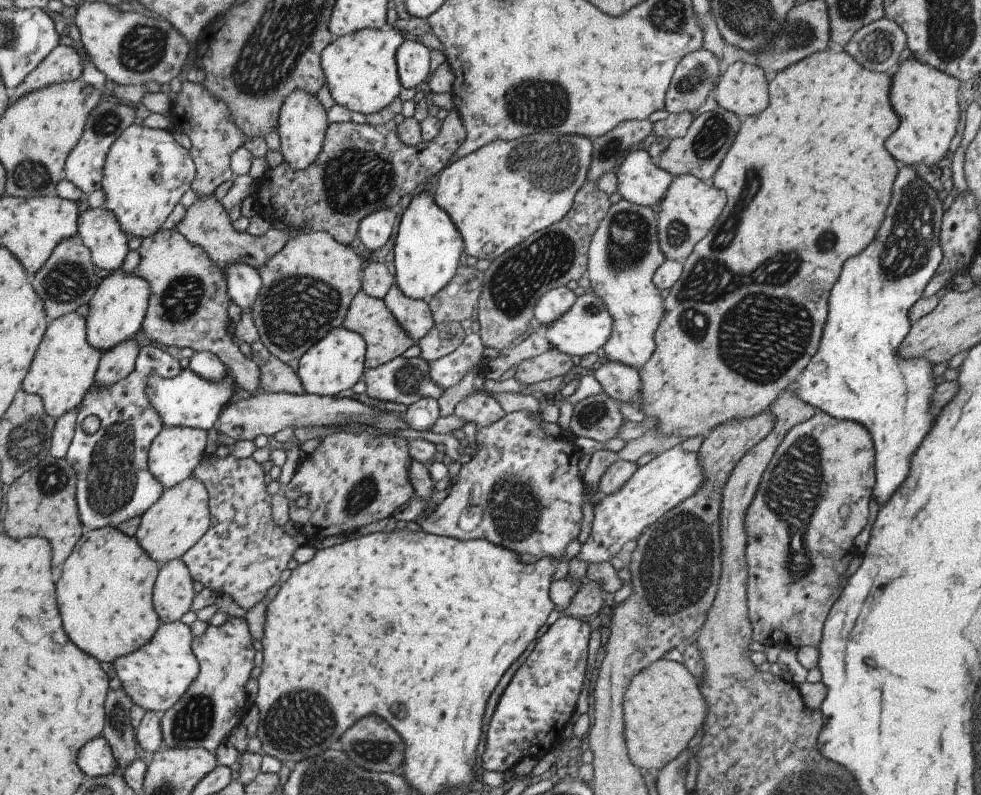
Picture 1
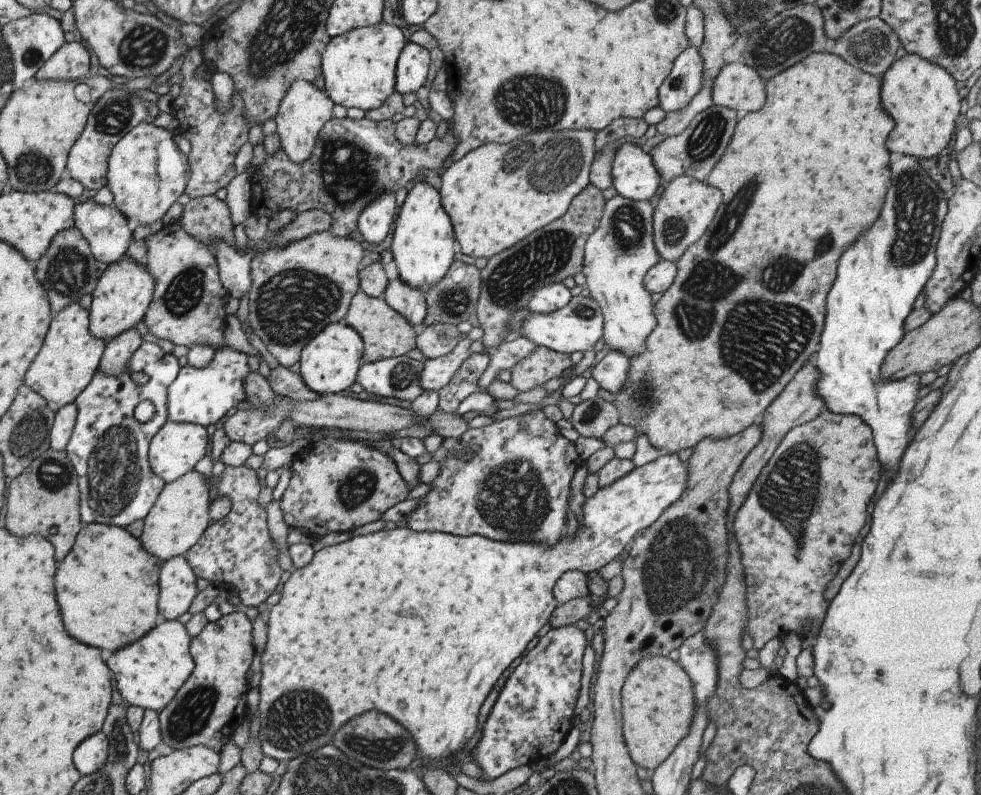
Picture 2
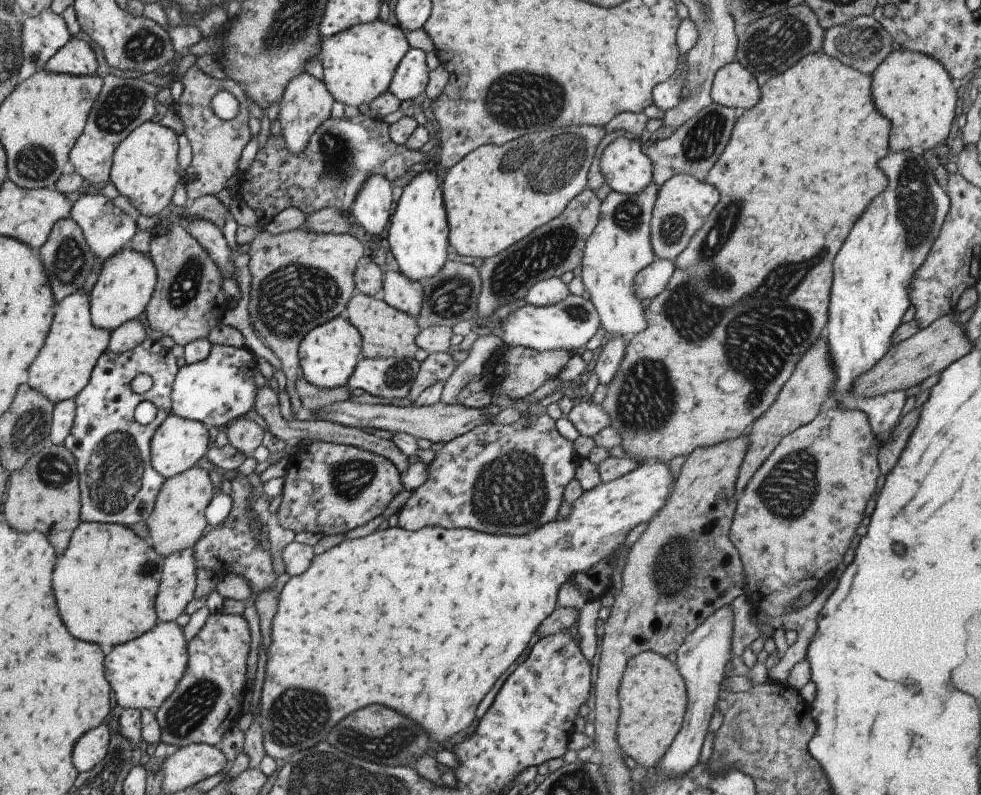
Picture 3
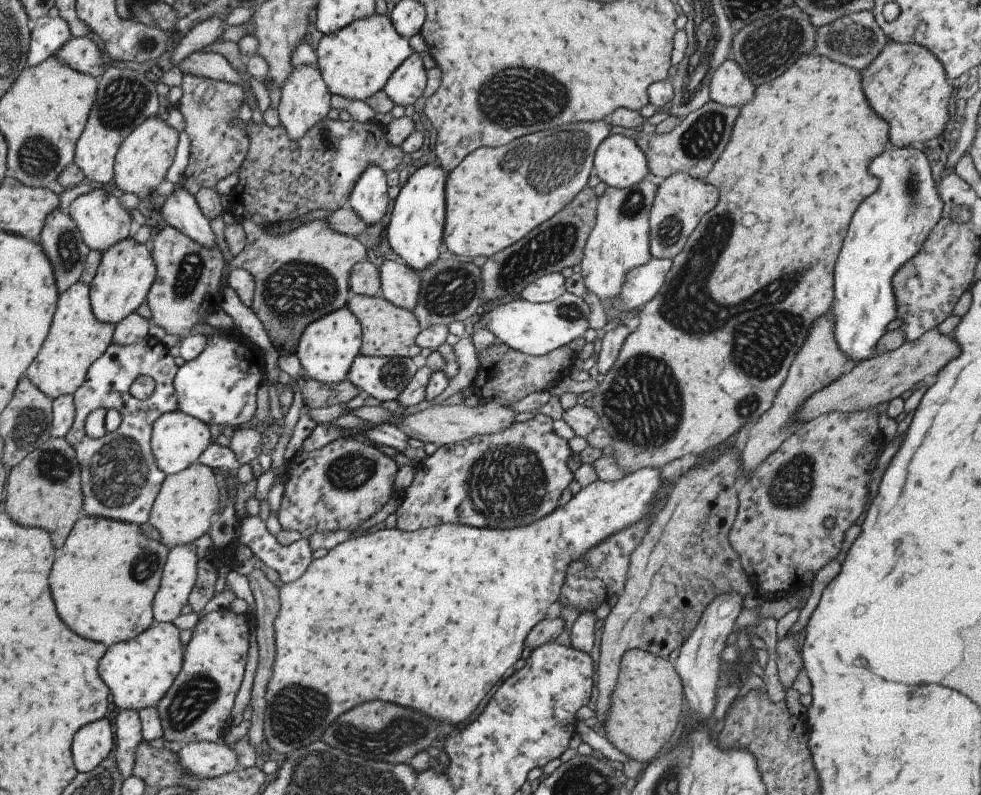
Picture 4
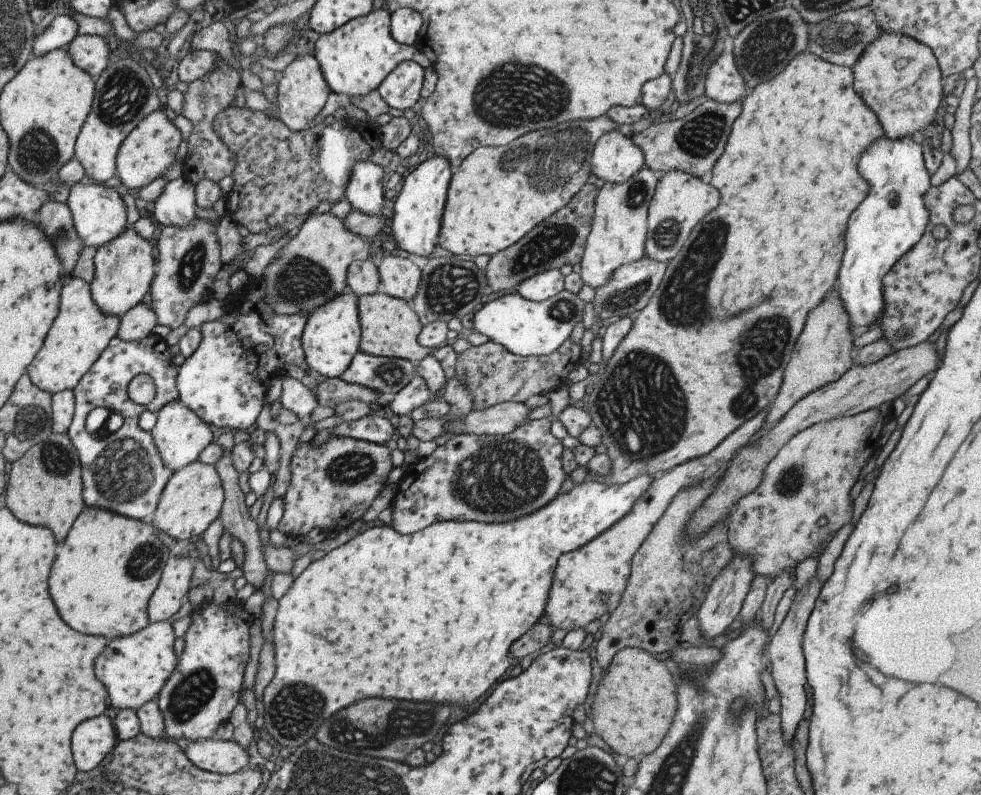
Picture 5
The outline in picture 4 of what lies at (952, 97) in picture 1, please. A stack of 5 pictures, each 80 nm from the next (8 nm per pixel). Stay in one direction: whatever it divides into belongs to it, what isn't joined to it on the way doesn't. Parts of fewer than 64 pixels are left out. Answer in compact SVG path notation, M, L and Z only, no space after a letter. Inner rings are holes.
M887 40L883 48L861 72L861 88L869 106L889 126L889 142L897 148L917 146L929 139L938 138L947 122L947 102L951 94L950 81L945 76L942 64L925 47L915 43L898 43Z

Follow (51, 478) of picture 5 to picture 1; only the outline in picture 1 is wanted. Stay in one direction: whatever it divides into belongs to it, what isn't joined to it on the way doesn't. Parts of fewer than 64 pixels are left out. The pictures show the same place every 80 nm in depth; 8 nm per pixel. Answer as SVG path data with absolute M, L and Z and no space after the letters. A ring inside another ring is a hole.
M44 456L39 464L18 476L5 492L5 534L47 539L51 548L51 564L59 566L71 554L73 545L84 530L78 517L75 493L76 478L71 464L65 458Z

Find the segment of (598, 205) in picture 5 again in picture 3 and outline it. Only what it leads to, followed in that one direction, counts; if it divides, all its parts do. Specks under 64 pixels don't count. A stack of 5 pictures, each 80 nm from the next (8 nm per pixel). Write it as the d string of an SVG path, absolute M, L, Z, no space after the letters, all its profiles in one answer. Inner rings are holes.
M653 183L647 184L647 188L643 188L637 194L619 194L611 190L600 204L597 226L587 238L581 258L580 278L584 290L589 294L590 302L599 314L599 323L603 332L611 334L611 338L615 336L626 338L626 343L628 338L642 332L647 327L646 303L635 296L633 280L635 280L635 274L639 274L639 270L643 270L656 259L651 250L650 240L650 219L656 192L657 188Z

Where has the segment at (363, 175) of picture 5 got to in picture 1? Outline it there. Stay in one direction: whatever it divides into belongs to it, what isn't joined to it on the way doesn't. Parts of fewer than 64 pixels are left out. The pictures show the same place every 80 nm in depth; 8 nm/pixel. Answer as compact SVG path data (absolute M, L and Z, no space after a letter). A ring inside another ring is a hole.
M389 207L366 214L359 221L356 244L370 252L383 246L391 236L393 222L395 222L395 211Z

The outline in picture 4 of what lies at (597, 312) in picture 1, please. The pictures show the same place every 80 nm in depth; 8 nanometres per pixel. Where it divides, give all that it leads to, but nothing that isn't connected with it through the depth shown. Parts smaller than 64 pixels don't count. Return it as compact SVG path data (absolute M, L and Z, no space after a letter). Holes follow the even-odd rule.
M565 292L546 303L532 303L518 297L484 312L481 320L485 329L491 331L500 343L518 353L541 356L581 336L588 328L589 312L589 307L581 297Z

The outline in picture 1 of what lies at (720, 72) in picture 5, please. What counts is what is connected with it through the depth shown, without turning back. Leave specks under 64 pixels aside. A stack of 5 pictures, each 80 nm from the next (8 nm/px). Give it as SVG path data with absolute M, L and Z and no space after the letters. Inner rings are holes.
M734 62L718 76L712 93L714 105L734 112L740 119L759 114L767 106L768 82L765 81L764 75L764 72L754 64Z

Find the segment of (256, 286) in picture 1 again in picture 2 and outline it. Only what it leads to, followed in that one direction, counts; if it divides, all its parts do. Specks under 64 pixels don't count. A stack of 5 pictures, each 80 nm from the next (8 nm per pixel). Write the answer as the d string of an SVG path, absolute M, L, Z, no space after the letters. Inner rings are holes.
M221 240L215 242L209 250L217 262L219 281L228 296L235 299L247 296L253 286L249 270L251 256L238 254Z

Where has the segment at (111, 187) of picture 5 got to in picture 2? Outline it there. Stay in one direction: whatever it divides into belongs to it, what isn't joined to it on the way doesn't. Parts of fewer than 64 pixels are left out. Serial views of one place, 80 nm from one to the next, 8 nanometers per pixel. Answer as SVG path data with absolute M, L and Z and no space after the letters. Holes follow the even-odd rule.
M90 194L75 202L73 208L74 226L79 230L80 236L87 242L93 259L104 266L115 264L121 260L132 242L132 232L127 228L127 220L113 205L103 206L95 204Z

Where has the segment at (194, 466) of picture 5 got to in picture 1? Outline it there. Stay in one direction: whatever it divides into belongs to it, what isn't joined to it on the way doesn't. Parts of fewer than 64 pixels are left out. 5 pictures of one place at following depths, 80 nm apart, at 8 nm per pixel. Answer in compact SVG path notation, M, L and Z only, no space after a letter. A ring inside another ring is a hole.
M191 474L181 482L162 490L159 498L140 516L134 537L139 546L161 566L167 561L180 558L188 548L207 535L213 521L207 491Z

